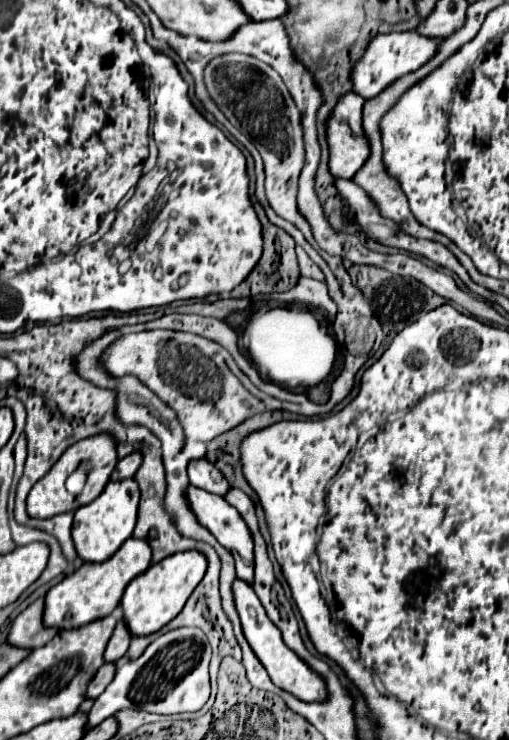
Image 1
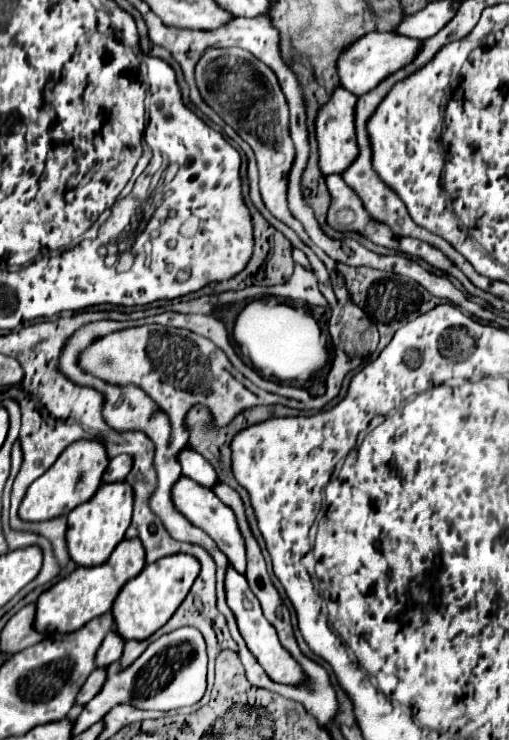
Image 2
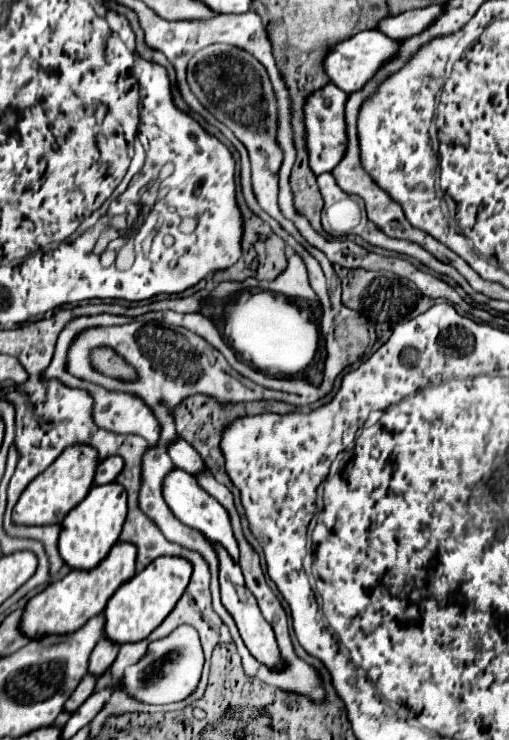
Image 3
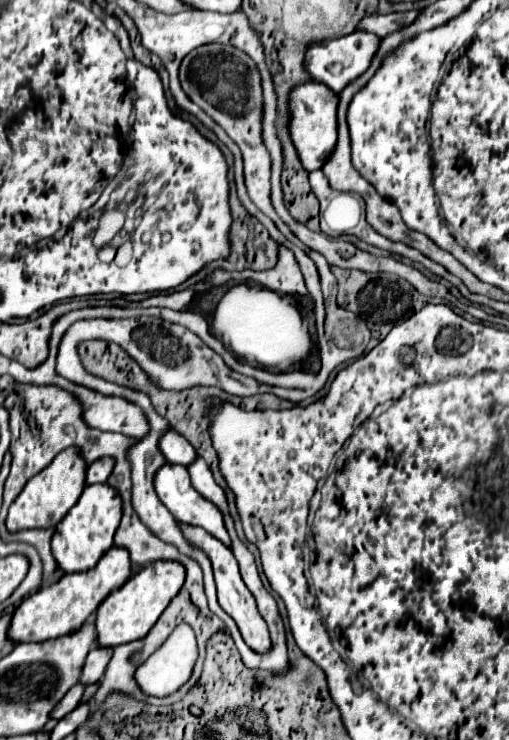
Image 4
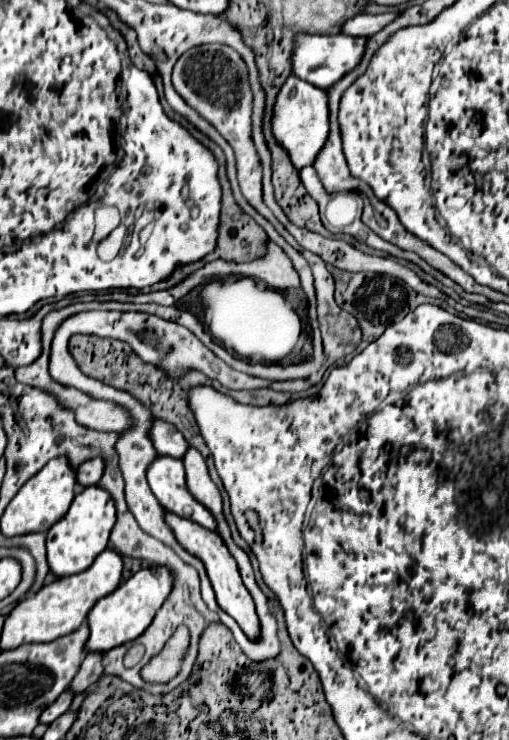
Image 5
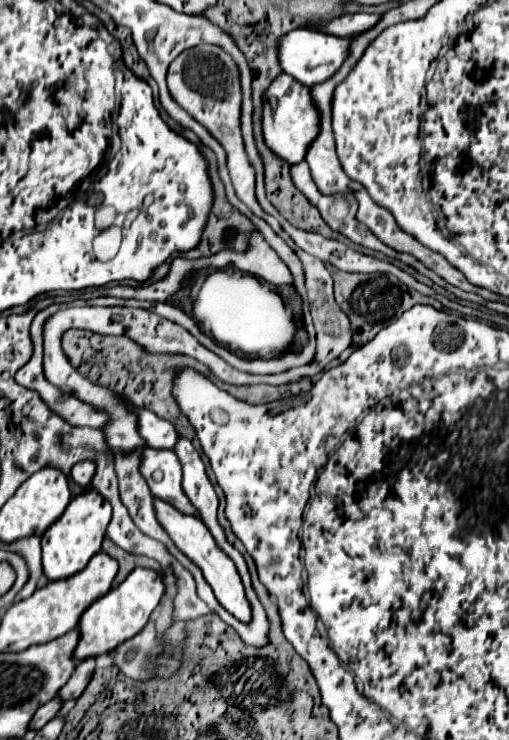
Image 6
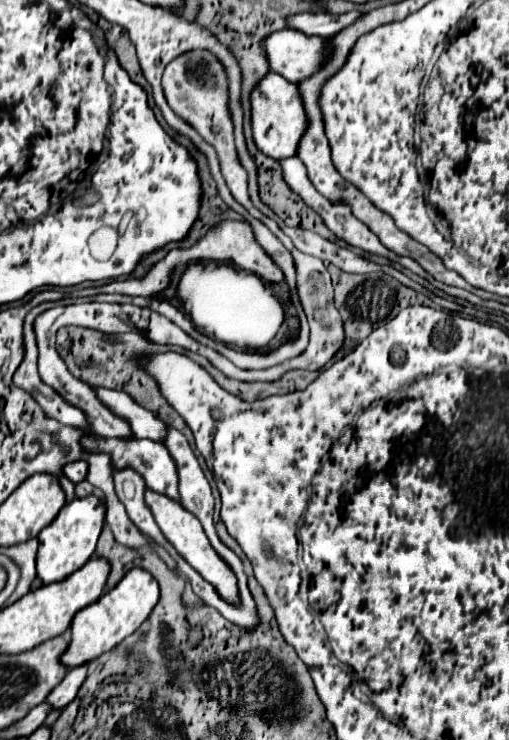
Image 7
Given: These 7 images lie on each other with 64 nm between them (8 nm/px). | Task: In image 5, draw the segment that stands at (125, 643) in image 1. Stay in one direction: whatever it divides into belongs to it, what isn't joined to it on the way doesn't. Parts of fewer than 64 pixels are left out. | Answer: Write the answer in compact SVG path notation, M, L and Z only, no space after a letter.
M88 652L84 656L82 668L76 674L76 678L72 680L72 690L76 690L76 694L84 692L86 688L90 688L92 684L96 684L100 680L100 676L104 674L104 666L102 666L102 654L98 652Z

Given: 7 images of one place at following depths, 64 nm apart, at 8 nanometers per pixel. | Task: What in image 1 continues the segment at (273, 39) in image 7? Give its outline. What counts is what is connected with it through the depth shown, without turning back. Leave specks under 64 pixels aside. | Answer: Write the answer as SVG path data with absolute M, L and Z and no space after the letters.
M400 32L400 34L376 36L368 44L368 50L364 52L362 60L352 70L352 82L354 82L356 94L360 94L366 100L378 96L382 90L386 90L398 78L402 78L410 72L416 72L426 62L430 62L436 56L442 40L444 38L430 38L430 36L422 36L418 32Z

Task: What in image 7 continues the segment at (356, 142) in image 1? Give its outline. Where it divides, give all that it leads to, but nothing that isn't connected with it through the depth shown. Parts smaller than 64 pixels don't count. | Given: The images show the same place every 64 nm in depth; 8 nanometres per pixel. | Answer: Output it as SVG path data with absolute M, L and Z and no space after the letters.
M270 72L252 92L252 130L256 146L276 160L296 156L296 144L300 144L300 136L304 136L306 126L308 116L304 116L304 102L300 100L296 84L284 80L276 72Z

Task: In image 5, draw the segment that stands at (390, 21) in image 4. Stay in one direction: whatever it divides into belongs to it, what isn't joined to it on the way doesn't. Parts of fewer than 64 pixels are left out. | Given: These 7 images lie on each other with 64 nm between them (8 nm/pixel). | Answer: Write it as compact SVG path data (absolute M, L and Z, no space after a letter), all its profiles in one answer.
M394 12L390 14L360 14L352 20L348 20L348 28L344 28L344 34L352 36L372 36L374 32L380 32L386 24L390 24L390 18L396 16Z

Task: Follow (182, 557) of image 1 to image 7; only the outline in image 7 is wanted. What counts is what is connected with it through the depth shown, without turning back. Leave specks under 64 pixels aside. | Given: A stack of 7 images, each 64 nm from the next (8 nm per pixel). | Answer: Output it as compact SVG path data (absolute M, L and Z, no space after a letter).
M132 568L118 582L116 588L108 590L100 600L96 600L94 604L86 606L84 610L76 614L76 618L72 620L72 640L68 650L62 656L62 662L74 668L80 664L88 664L94 658L102 656L104 652L112 650L114 646L118 646L124 638L128 638L142 626L142 622L150 616L158 600L160 600L160 586L152 578L152 574L148 570Z

